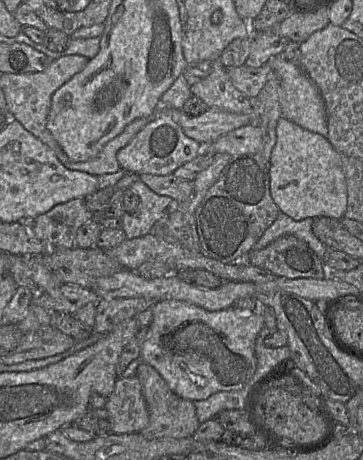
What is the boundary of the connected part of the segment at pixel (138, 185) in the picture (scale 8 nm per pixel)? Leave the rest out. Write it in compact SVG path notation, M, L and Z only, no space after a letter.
M140 180L132 183L128 189L140 198L137 211L132 214L124 211L121 218L126 238L133 239L149 234L152 226L176 202L168 196L156 194Z

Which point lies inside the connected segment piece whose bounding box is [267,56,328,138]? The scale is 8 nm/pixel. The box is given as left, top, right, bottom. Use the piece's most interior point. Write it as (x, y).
(300, 100)

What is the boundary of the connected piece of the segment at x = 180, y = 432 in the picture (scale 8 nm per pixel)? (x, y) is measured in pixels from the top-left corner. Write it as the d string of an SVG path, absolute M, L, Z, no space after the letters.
M141 362L135 376L140 381L149 412L149 423L139 433L147 439L192 437L200 425L194 403L174 394L158 372L149 364Z

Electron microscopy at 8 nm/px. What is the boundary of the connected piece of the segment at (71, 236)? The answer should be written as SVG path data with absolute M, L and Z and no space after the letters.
M75 198L68 202L57 204L48 212L35 218L26 218L25 224L34 232L35 236L49 246L71 249L75 246L75 237L78 229L94 218L86 206L84 198Z

